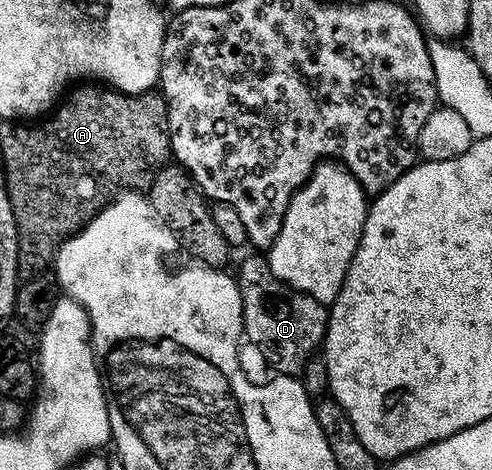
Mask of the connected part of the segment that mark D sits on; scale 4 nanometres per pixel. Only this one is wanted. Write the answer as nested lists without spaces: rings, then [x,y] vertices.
[[[251,253],[248,259],[239,263],[237,282],[243,302],[243,329],[245,339],[256,343],[271,358],[278,374],[295,377],[303,366],[320,350],[327,335],[328,308],[313,297],[282,283],[271,272],[271,264],[262,254]]]

